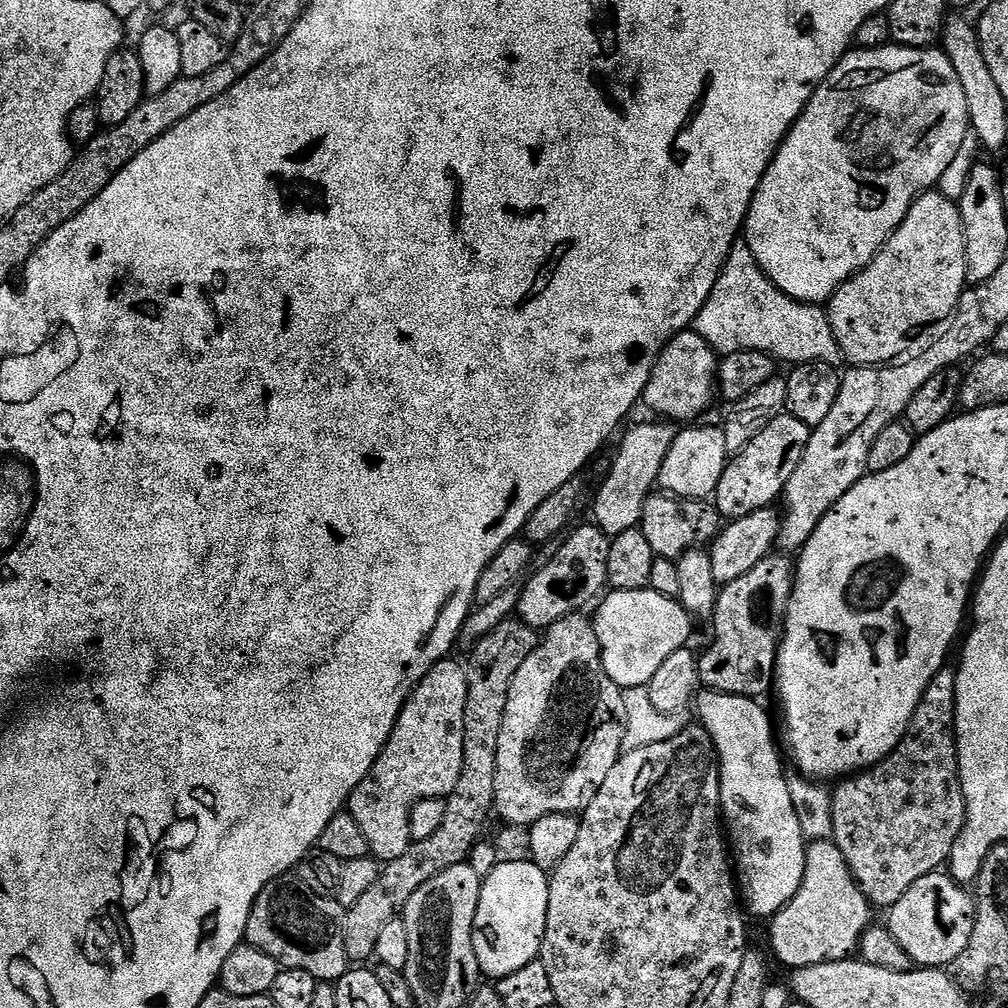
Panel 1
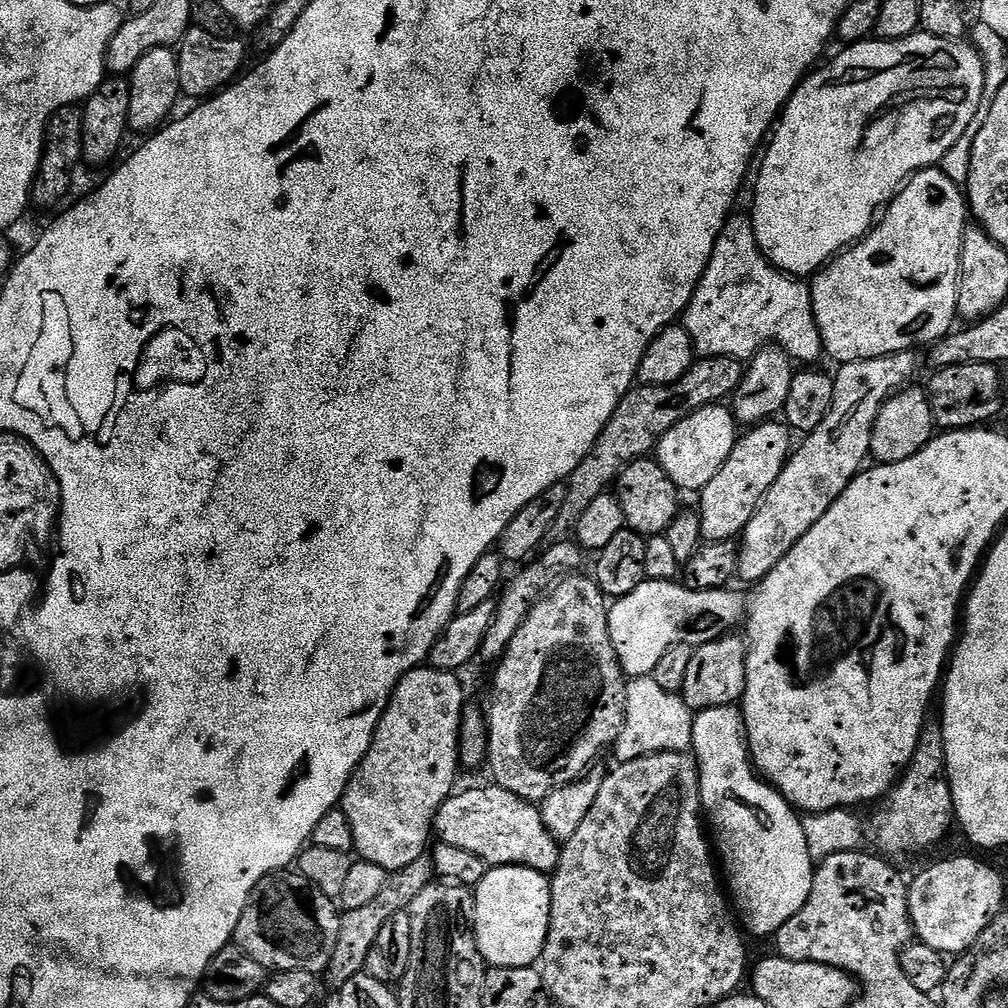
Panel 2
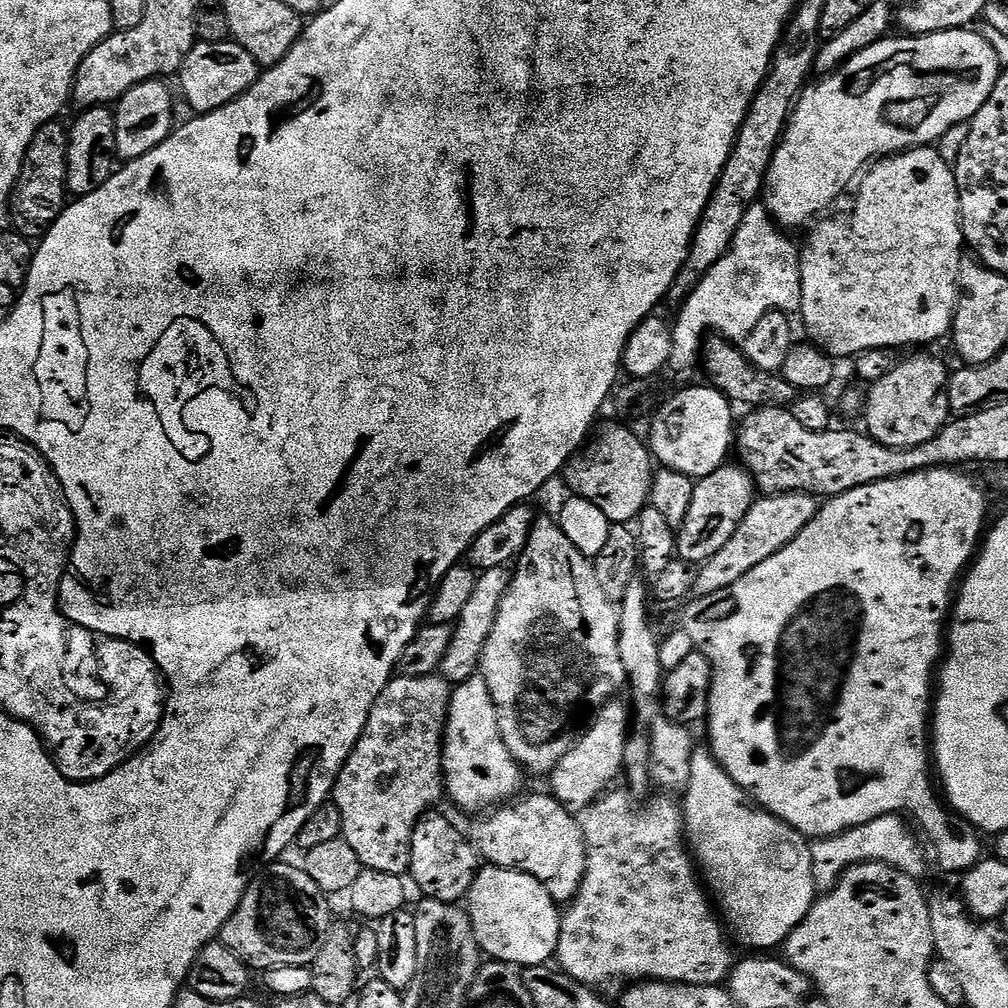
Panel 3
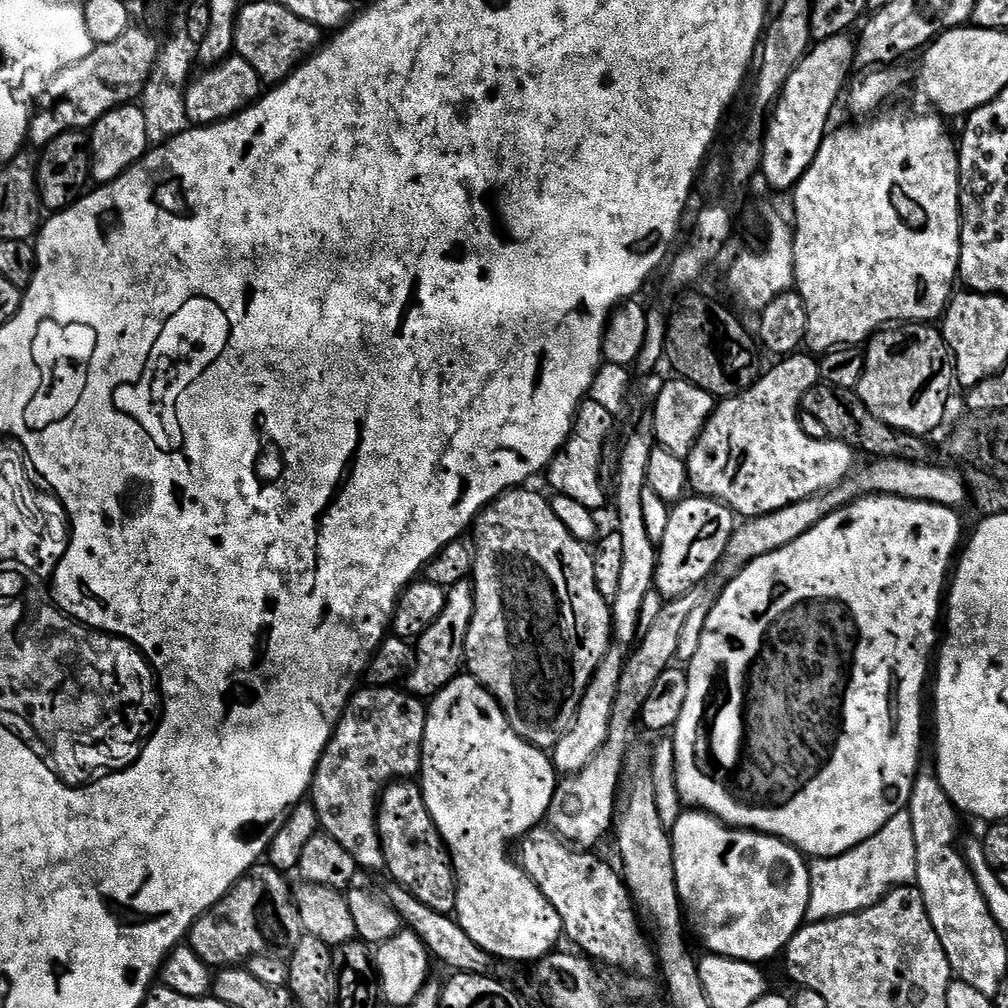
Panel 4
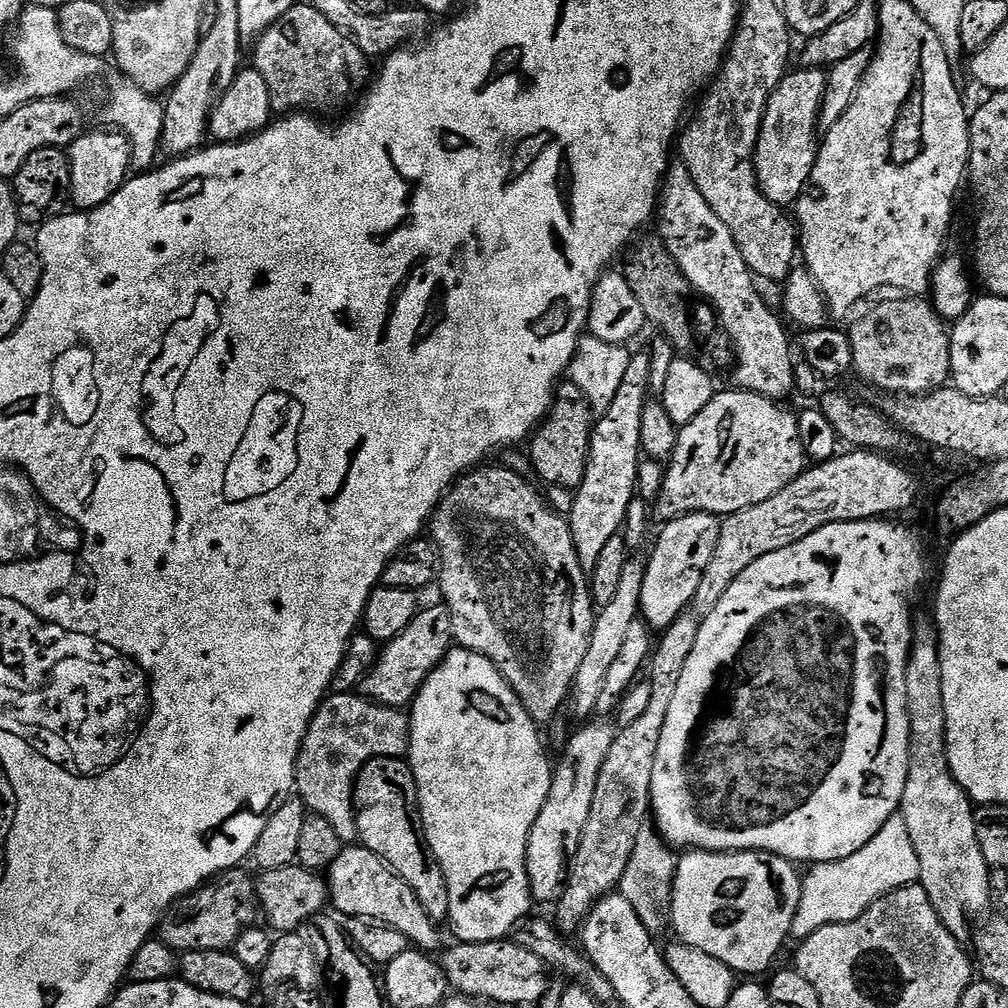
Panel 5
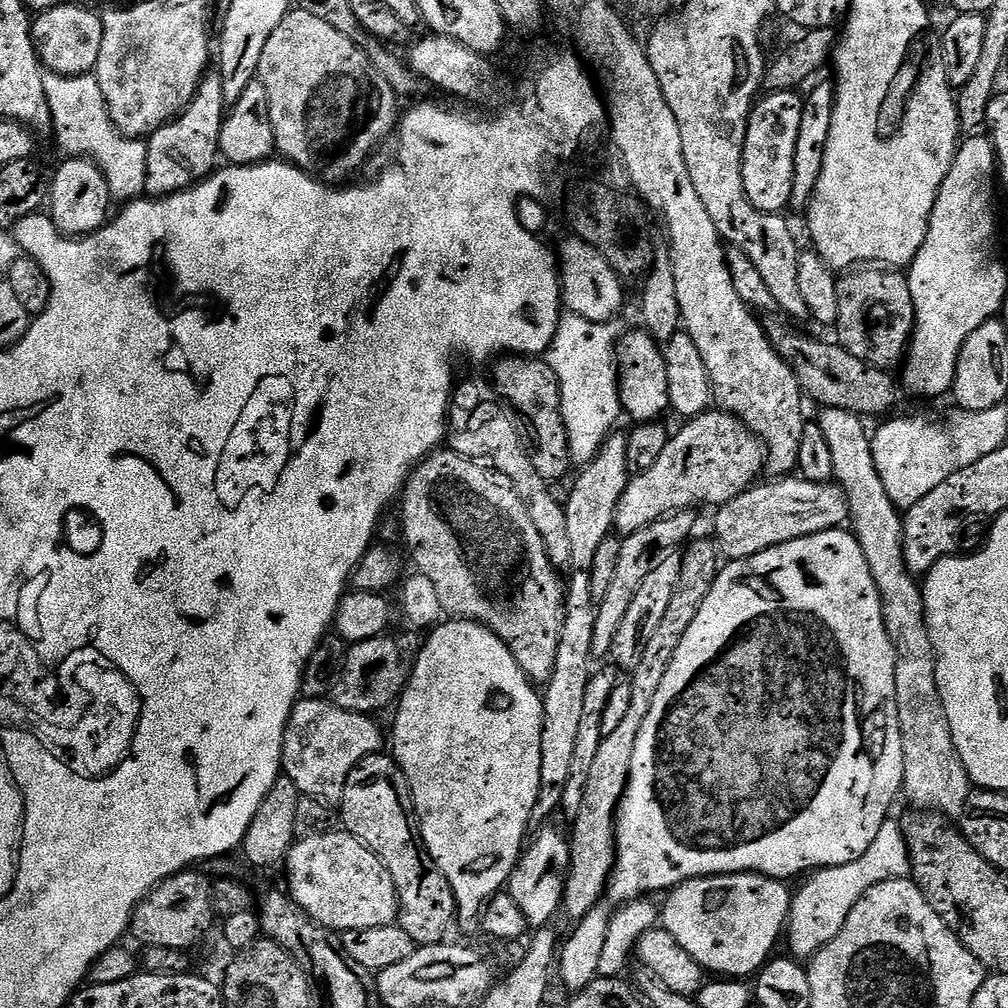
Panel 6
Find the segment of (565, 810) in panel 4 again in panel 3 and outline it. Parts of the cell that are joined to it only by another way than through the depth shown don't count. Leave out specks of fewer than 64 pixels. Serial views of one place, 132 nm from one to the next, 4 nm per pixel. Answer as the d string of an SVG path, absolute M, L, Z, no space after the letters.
M781 492L753 500L742 522L738 522L738 530L734 530L730 542L726 542L726 546L722 546L722 550L718 550L714 558L705 560L699 569L695 595L712 596L734 586L734 582L750 574L754 566L766 562L766 558L778 554L778 550L794 542L794 538L798 538L798 534L802 534L805 526L815 518L820 506L821 501L810 492Z

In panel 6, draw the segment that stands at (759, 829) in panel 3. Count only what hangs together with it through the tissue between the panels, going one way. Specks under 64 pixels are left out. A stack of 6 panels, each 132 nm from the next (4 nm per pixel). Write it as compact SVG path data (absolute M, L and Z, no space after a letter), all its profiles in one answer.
M735 872L729 876L704 876L701 880L687 880L667 893L666 899L668 901L662 904L662 927L672 935L674 942L678 942L678 946L682 946L682 950L686 950L686 954L690 954L690 958L694 958L694 962L698 962L701 968L709 973L716 972L712 974L719 974L724 978L748 978L744 976L750 975L749 977L751 977L753 974L759 973L760 969L768 963L773 955L772 947L775 946L776 939L779 936L781 939L782 933L785 931L793 897L790 888L788 892L788 887L789 885L785 881L775 880L772 876L763 876L761 872Z

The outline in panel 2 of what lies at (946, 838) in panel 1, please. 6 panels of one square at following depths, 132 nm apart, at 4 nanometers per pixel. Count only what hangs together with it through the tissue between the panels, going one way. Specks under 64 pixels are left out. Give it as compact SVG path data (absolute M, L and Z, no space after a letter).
M925 723L924 728L920 731L920 741L914 750L912 761L904 769L891 792L883 797L880 806L872 824L870 820L870 832L871 835L872 832L876 835L876 844L881 848L877 849L884 854L889 854L888 852L924 852L927 848L934 847L947 834L948 827L953 827L952 787L948 781L948 767L944 753L944 730L939 723Z

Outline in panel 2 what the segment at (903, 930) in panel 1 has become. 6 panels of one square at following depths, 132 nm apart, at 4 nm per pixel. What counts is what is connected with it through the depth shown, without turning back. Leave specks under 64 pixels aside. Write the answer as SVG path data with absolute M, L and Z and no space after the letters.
M952 856L949 860L940 860L937 864L929 866L925 872L920 872L916 876L916 881L911 881L908 890L908 909L912 915L912 931L915 939L921 944L930 946L934 950L943 952L945 954L959 954L968 951L969 946L982 934L982 930L986 930L986 926L990 926L990 922L999 912L1005 907L1004 904L1004 880L991 868L988 864L983 864L980 860L975 860L972 856Z

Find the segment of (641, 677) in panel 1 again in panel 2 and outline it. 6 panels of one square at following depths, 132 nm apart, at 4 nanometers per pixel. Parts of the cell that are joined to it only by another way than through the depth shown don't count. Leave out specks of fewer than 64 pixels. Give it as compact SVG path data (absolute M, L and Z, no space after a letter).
M647 578L642 581L642 583L637 586L633 592L627 592L625 596L619 597L615 601L616 604L612 609L608 612L608 623L606 623L606 629L608 631L608 639L614 646L614 650L616 651L618 662L620 663L622 671L628 678L635 677L637 675L638 670L636 670L636 656L640 660L648 660L647 662L655 661L656 657L660 655L661 652L664 652L670 646L674 646L675 644L709 644L710 642L714 642L715 640L720 639L721 636L729 635L733 630L731 628L736 628L740 624L740 619L744 616L744 596L740 592L728 592L732 590L725 590L724 588L715 588L714 590L710 590L709 592L698 592L695 588L690 588L685 586L683 583L677 582L675 579L673 580L649 580Z

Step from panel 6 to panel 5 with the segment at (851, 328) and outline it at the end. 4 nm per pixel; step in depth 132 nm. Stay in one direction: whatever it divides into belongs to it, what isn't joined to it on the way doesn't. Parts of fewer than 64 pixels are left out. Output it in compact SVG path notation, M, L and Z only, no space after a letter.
M896 299L900 300L884 300L877 308L870 309L847 333L853 348L852 367L866 383L881 388L881 393L924 396L949 383L950 332L927 299Z

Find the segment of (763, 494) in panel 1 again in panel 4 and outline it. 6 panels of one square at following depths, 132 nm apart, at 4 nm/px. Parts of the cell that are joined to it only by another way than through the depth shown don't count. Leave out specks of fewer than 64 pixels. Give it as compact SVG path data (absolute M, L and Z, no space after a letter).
M695 494L679 501L670 511L665 537L658 544L655 591L670 601L697 589L699 583L700 586L717 571L717 564L737 527L737 517L727 504Z

